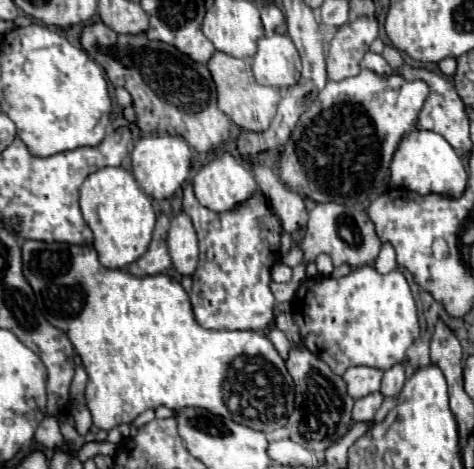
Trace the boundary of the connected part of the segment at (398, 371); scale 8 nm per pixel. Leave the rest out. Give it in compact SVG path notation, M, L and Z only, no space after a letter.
M402 364L392 366L392 368L386 370L384 376L382 376L380 394L382 394L384 398L392 398L392 396L400 394L400 390L402 390L402 386L404 386L404 380L406 380L406 378L404 378L404 366L402 366Z

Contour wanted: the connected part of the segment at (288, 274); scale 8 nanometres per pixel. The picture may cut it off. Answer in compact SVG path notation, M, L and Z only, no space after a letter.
M276 262L276 264L274 264L274 268L272 268L272 280L274 280L274 282L288 284L288 282L292 280L292 270L290 270L288 266L284 266L284 264Z

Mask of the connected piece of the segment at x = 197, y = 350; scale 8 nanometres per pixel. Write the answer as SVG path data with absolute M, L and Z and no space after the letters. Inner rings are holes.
M38 240L22 242L22 270L44 318L68 334L74 350L82 358L88 374L86 406L94 426L112 430L120 424L130 424L144 410L158 406L172 410L182 410L184 406L204 408L264 434L286 426L294 408L294 384L268 336L252 330L230 332L202 328L192 316L188 294L168 274L138 278L126 270L104 268L92 246L48 244Z

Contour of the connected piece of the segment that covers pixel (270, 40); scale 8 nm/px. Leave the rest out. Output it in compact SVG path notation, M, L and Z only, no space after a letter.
M268 34L260 38L258 52L252 58L252 72L258 84L288 88L300 80L300 56L286 34Z

